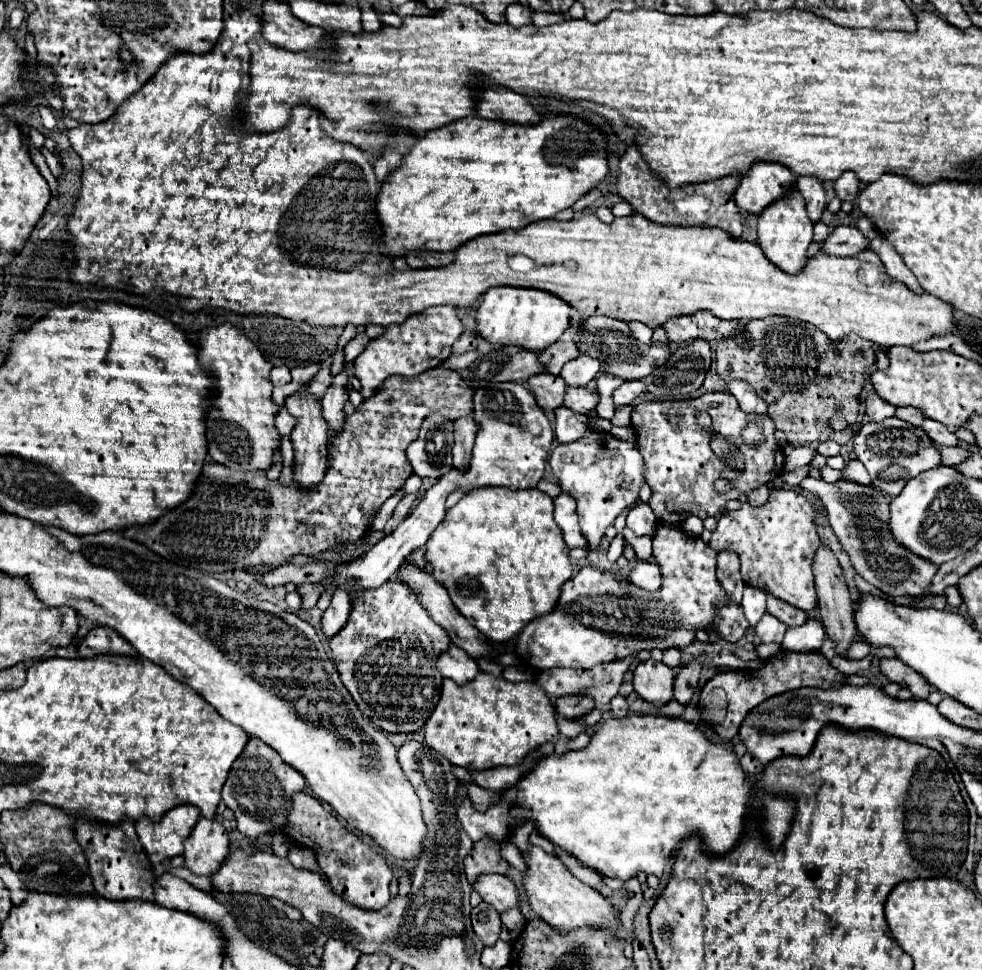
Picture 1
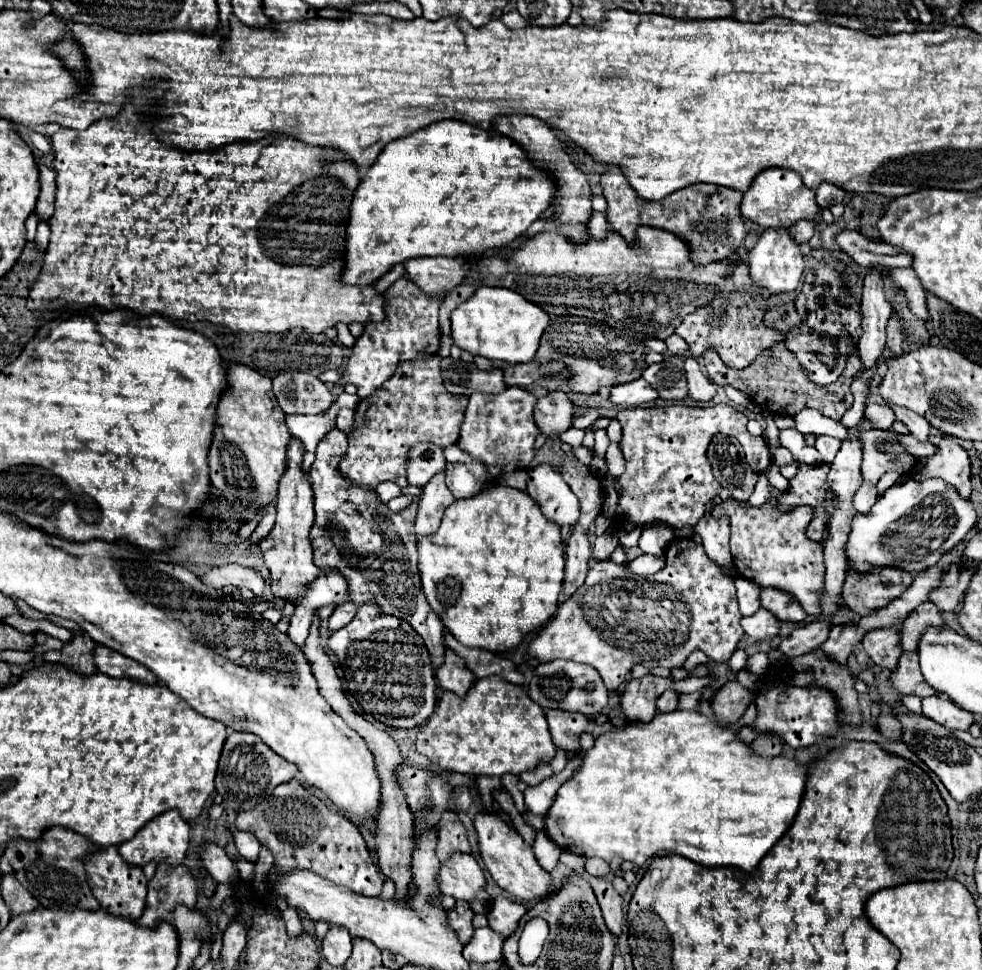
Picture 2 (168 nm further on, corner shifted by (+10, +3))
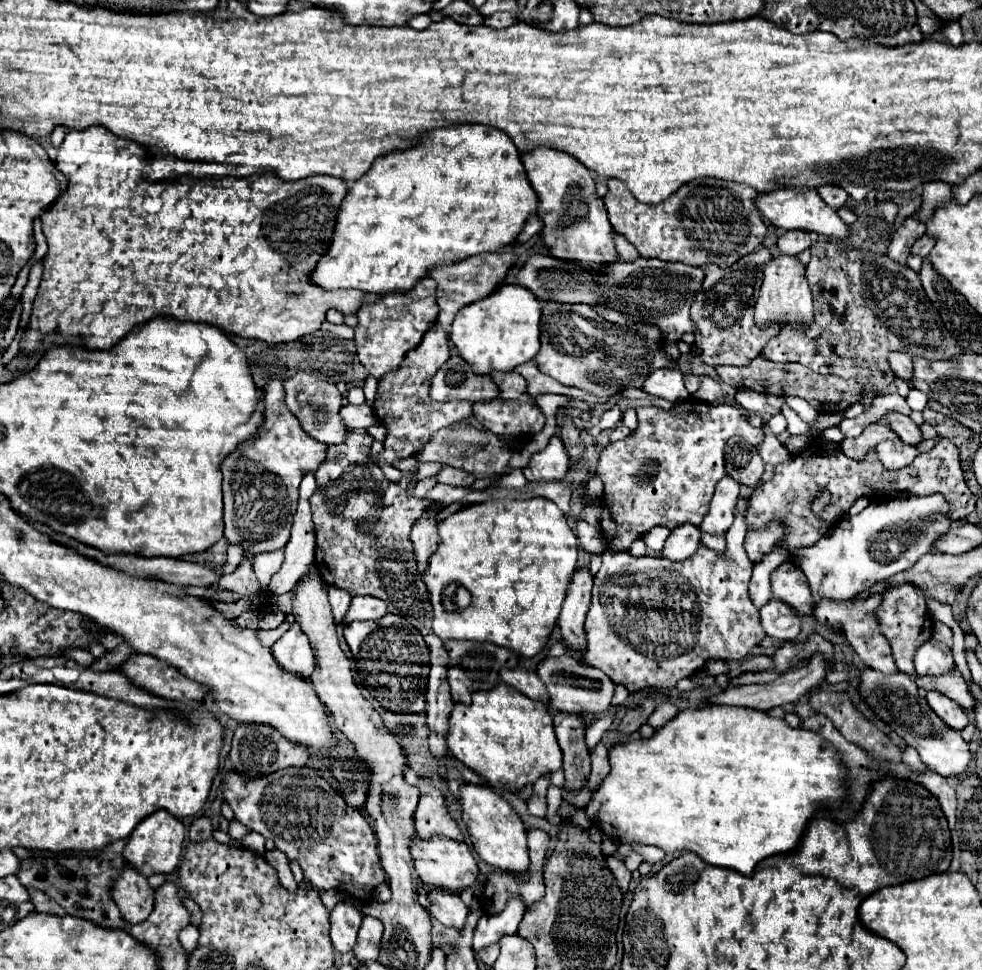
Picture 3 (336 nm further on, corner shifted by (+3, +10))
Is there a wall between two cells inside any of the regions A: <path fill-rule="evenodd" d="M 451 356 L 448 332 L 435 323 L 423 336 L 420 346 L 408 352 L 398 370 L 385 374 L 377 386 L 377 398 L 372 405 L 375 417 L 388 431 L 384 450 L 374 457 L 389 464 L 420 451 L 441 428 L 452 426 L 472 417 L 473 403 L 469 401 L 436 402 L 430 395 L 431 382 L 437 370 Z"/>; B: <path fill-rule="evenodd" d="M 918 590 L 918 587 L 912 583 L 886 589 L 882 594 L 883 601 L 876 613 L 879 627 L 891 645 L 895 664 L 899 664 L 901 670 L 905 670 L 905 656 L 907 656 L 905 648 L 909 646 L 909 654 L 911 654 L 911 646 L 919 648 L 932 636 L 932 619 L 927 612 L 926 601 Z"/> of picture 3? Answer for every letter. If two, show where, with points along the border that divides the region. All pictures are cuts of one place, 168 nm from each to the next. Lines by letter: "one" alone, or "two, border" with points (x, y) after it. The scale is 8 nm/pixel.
A: one
B: one

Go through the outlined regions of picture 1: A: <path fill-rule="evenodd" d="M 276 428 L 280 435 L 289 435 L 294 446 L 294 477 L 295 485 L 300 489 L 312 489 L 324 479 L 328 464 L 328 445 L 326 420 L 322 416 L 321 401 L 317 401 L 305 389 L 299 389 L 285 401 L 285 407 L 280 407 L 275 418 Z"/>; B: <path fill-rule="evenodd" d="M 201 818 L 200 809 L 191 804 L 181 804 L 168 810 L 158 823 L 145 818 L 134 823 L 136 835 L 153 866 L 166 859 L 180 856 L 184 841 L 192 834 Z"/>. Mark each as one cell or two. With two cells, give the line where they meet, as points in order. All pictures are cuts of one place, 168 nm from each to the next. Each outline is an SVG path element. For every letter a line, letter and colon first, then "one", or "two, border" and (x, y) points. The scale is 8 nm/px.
A: two, border (285, 406), (286, 410), (296, 421), (289, 435)
B: one

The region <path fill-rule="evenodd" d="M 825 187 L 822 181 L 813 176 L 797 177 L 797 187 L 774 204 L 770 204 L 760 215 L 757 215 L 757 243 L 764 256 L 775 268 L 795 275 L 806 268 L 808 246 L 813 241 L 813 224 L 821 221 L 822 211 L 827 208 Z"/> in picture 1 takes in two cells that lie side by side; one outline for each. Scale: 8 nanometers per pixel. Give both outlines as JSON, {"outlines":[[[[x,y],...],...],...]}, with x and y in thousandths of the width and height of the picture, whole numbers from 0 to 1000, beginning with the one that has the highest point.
{"outlines":[[[[828,181],[812,182],[812,196],[817,200],[823,225],[828,231],[836,228],[837,218],[842,214],[839,195],[837,187],[833,186],[833,184]]],[[[809,193],[802,201],[788,210],[784,210],[774,222],[771,222],[771,251],[778,264],[786,270],[789,276],[795,276],[796,280],[810,284],[821,276],[823,270],[823,254],[828,248],[828,229],[823,225],[820,208],[817,200]]]]}

